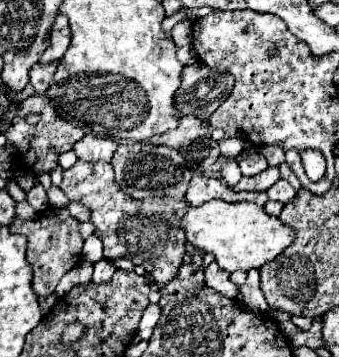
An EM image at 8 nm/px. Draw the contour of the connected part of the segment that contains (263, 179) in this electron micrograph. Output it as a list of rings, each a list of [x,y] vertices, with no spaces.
[[[266,168],[262,174],[256,174],[256,176],[250,176],[250,178],[242,178],[242,180],[234,186],[234,190],[236,190],[236,192],[242,192],[242,190],[264,192],[264,190],[270,188],[276,180],[280,180],[278,168]]]

